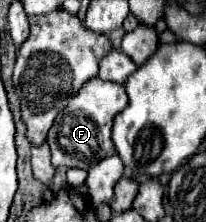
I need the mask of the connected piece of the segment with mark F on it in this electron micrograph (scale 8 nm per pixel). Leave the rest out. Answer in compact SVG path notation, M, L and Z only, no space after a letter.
M100 78L88 80L82 90L68 102L68 106L58 114L54 126L48 132L48 146L52 150L52 166L54 168L90 168L94 162L106 158L106 154L114 154L114 144L110 138L110 130L114 124L114 116L128 106L128 96L122 84L104 82Z

